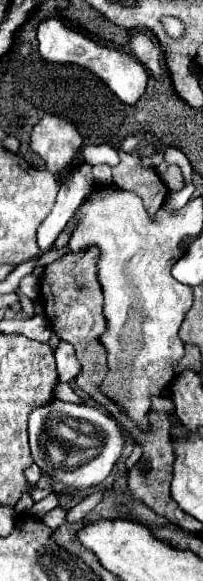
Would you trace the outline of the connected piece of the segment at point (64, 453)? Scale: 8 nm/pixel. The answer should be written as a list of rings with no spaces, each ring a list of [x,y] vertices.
[[[52,399],[50,403],[32,409],[28,415],[28,433],[34,463],[52,481],[74,491],[100,485],[110,475],[124,447],[120,427],[104,411],[60,399]]]

